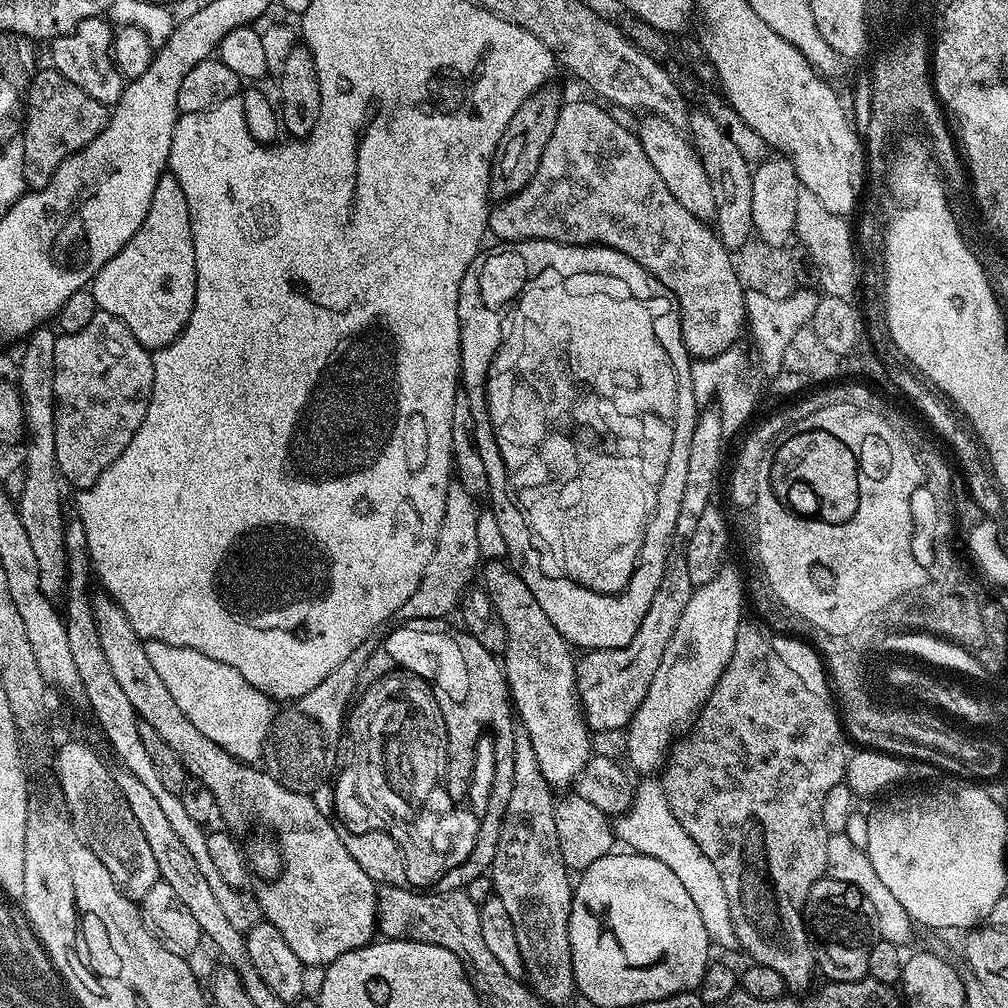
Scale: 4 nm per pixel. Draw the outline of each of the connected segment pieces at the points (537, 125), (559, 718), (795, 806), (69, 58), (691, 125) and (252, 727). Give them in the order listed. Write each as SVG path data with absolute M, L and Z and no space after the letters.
M552 87L539 88L533 96L526 98L526 102L522 102L522 106L518 106L514 118L510 118L510 126L506 126L502 138L496 144L488 179L488 195L493 201L509 200L525 188L530 178L534 178L542 150L546 150L546 142L550 142L550 134L554 134L554 122L558 122L562 107L560 92Z
M488 562L483 565L484 581L482 587L487 592L490 602L494 602L494 610L498 610L498 618L502 618L502 626L506 626L508 648L502 653L502 667L508 678L508 690L515 715L522 730L530 738L530 746L534 746L534 755L538 758L538 766L542 770L542 778L553 789L559 790L571 785L582 774L586 762L594 754L592 748L593 733L584 718L584 710L576 693L576 660L573 649L567 640L558 636L540 636L540 611L542 606L532 598L527 579L516 573L515 567L504 562Z
M741 623L738 638L734 642L734 654L730 654L730 662L722 678L718 678L710 698L700 708L700 715L696 717L687 735L673 743L658 779L666 794L666 802L670 802L674 818L678 818L678 822L682 822L682 830L686 830L686 834L690 834L690 838L698 842L702 854L706 854L706 858L714 862L714 870L718 870L722 878L722 890L726 890L726 902L730 902L730 918L734 922L737 945L741 949L744 947L745 954L749 956L747 959L751 963L778 970L789 993L800 994L796 992L804 992L811 986L812 972L814 976L818 968L818 957L812 937L809 936L804 923L804 903L814 882L825 879L828 870L826 842L830 834L826 826L822 826L822 802L826 798L826 790L838 786L845 779L850 748L844 745L845 726L828 686L829 678L821 657L812 644L788 634L777 634L759 623L748 623Z
M91 16L78 22L74 30L57 36L50 44L51 67L55 68L58 74L62 74L62 78L70 78L74 86L86 90L90 98L98 98L98 102L109 106L118 102L118 98L124 93L126 83L124 77L117 72L115 64L112 63L113 35L113 25L104 16Z
M693 107L689 111L686 128L690 133L690 143L700 156L702 166L706 170L706 178L710 178L710 186L714 186L716 234L729 250L744 247L754 236L750 210L753 165L749 164L746 158L742 158L738 146L734 146L734 142L731 141L730 134L726 134L726 130L703 107Z
M157 640L144 641L144 649L146 658L150 658L154 670L158 670L158 678L162 678L162 683L166 690L170 690L174 702L178 702L178 710L182 710L182 714L186 714L186 718L190 718L190 722L194 722L194 726L198 726L198 730L202 730L202 734L210 738L210 742L222 746L222 750L241 762L256 762L263 757L264 744L268 741L278 711L272 697L250 686L250 682L246 682L246 678L242 678L242 674L238 674L234 666L206 658L206 654L198 654L198 650L190 650L186 646L170 646Z

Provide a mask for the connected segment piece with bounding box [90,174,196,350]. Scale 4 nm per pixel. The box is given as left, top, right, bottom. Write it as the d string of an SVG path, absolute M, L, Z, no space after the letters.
M172 175L161 176L150 198L150 210L142 226L100 267L100 273L92 281L90 290L99 311L114 314L134 334L143 348L165 348L178 339L194 310L196 297L196 267L194 266L194 242L192 219L186 206L186 194Z

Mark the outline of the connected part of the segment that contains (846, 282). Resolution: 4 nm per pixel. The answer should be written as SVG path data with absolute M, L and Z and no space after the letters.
M801 188L798 194L795 239L798 241L799 247L808 251L808 257L814 262L814 266L818 270L823 295L843 300L852 300L855 297L855 292L856 295L858 292L858 248L854 243L854 228L852 230L848 223L849 221L845 217L830 214L830 210L826 210L826 206L822 206L820 199L815 194L810 194L810 190Z

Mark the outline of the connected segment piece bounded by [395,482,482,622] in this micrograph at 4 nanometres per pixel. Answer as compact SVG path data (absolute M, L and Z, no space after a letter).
M449 483L446 490L446 514L438 530L436 549L422 574L418 590L414 590L414 594L410 594L410 598L406 598L404 605L396 611L397 621L443 620L451 617L451 612L453 615L457 611L466 589L473 583L472 575L475 572L477 575L482 564L477 537L480 512L476 504L474 497L460 483Z

